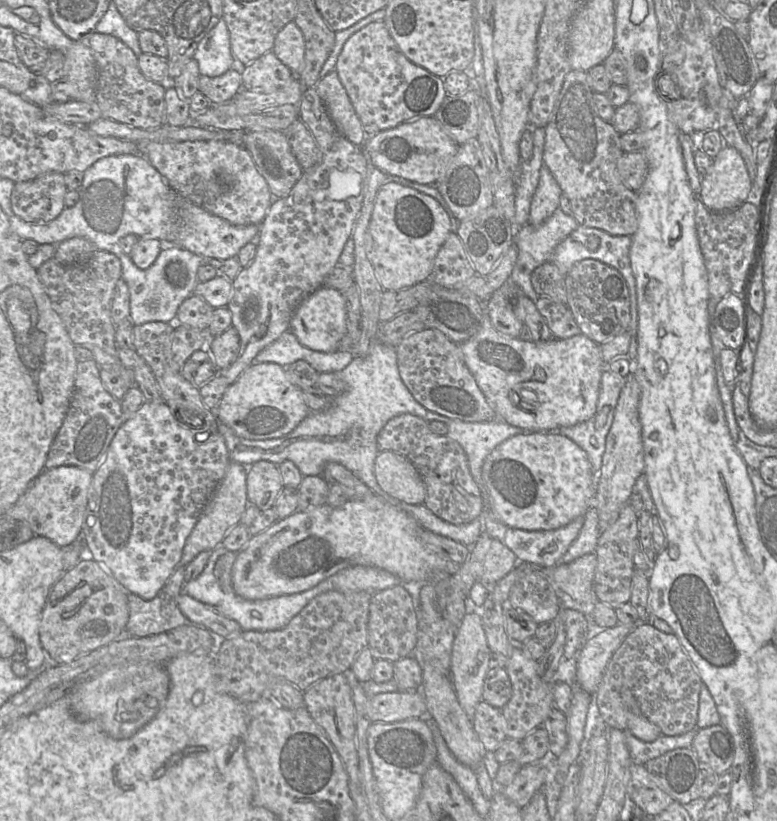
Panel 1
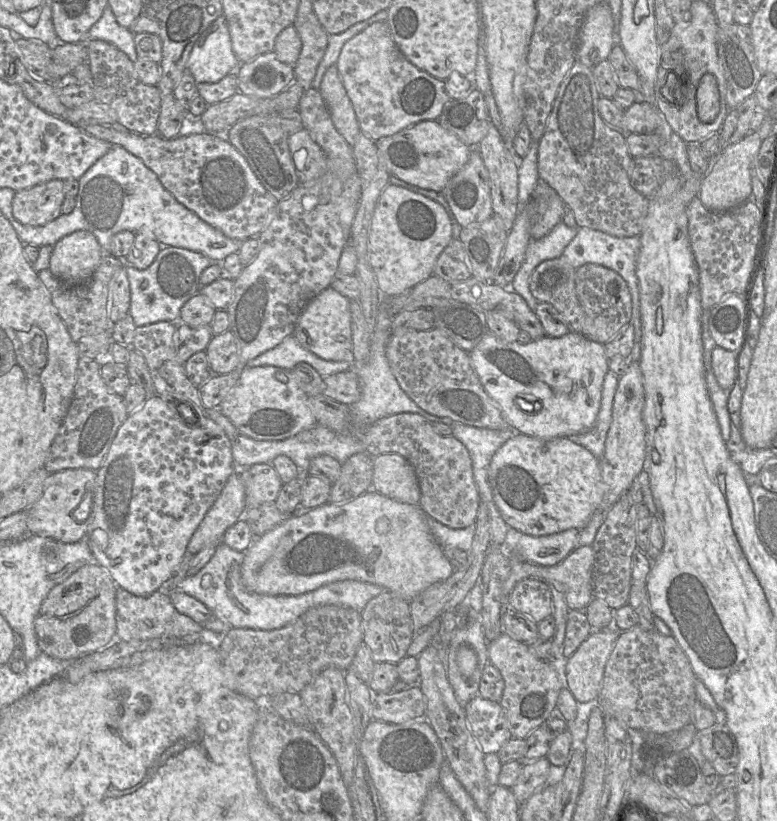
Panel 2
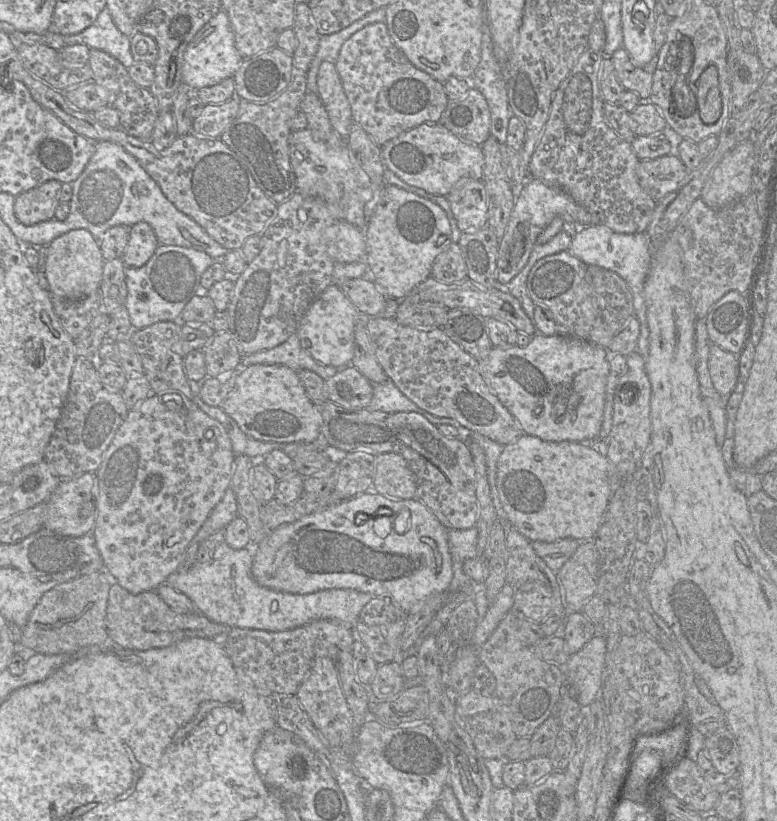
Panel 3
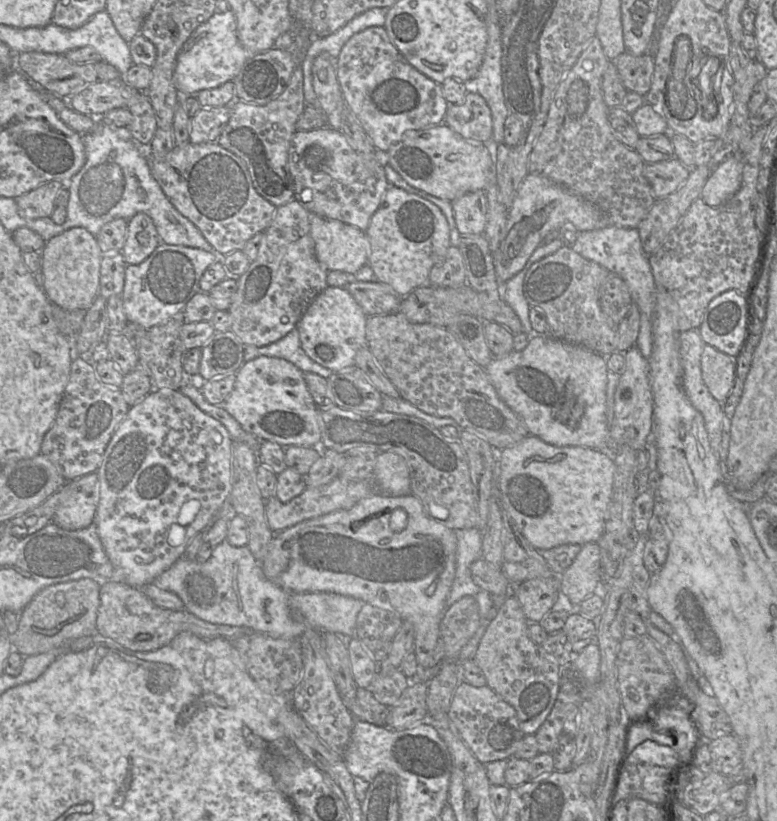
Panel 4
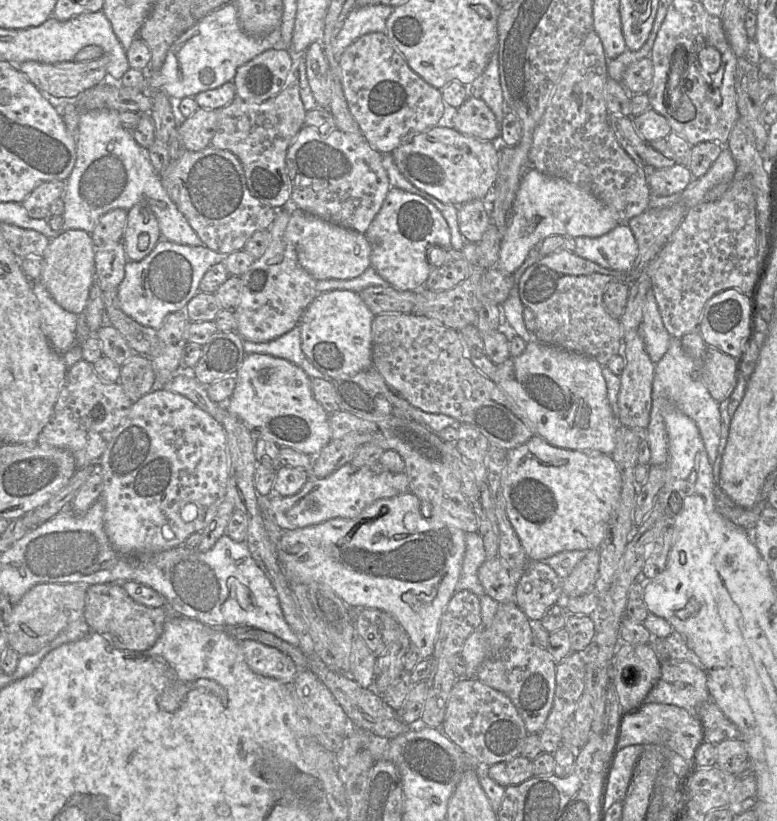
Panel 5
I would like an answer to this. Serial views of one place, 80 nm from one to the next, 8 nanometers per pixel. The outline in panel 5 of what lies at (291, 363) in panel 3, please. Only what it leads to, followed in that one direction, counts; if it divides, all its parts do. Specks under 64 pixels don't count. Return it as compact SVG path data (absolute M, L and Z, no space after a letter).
M299 324L274 340L264 343L244 341L243 347L246 355L266 354L283 358L303 369L309 378L330 380L325 374L316 369L302 352Z

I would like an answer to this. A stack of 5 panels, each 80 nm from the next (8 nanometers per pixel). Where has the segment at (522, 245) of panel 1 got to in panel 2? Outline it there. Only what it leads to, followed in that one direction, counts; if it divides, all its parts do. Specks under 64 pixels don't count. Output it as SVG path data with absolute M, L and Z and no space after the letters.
M561 221L544 237L531 238L523 263L509 288L519 294L532 311L535 312L538 303L529 289L529 280L533 270L545 260L559 258L576 235L578 228L578 226L568 227Z

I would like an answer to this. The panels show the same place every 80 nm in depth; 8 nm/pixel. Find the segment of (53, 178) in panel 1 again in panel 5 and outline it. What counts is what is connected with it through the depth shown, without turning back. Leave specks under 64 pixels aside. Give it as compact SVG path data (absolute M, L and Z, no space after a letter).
M48 181L38 184L21 203L29 217L33 219L49 219L51 204L62 198L65 181Z

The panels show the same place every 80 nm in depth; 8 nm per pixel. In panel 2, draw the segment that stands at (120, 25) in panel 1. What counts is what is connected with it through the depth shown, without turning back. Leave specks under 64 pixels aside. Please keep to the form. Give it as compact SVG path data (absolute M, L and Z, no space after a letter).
M106 6L100 19L90 28L85 41L102 40L117 47L135 63L138 56L134 44L134 33L129 28L120 26L112 9Z

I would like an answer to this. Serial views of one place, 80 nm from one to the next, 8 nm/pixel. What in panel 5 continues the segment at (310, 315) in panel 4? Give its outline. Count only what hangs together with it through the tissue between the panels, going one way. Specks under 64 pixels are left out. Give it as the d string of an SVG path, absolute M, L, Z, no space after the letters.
M331 290L317 295L300 322L301 349L316 369L330 380L349 378L372 367L372 323L374 315L358 293Z

